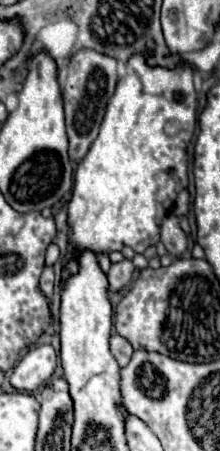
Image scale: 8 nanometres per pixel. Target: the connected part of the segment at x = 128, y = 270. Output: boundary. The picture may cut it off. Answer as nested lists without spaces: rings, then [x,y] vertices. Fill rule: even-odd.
[[[121,260],[121,262],[117,262],[117,264],[111,264],[111,268],[109,268],[109,272],[107,272],[109,290],[111,290],[111,292],[117,292],[117,290],[121,290],[123,286],[127,286],[129,280],[131,280],[131,276],[133,276],[133,270],[135,270],[135,266],[133,266],[131,260]]]

